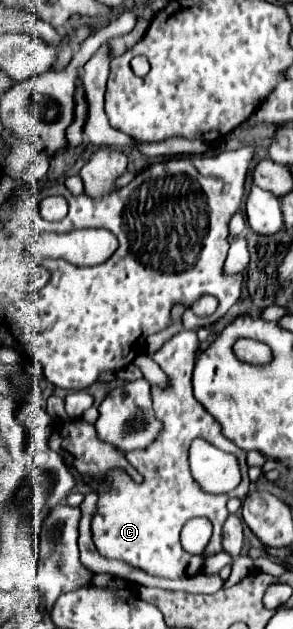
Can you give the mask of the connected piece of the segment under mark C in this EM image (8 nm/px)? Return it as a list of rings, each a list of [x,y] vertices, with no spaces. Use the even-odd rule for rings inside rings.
[[[179,331],[153,355],[153,361],[169,375],[171,387],[153,387],[153,409],[157,409],[157,417],[165,425],[161,431],[161,439],[157,439],[157,443],[153,443],[153,447],[147,447],[145,451],[131,451],[127,455],[127,459],[133,461],[133,467],[143,473],[143,483],[133,483],[127,473],[120,469],[113,469],[103,481],[91,481],[85,475],[85,481],[91,483],[99,493],[99,509],[93,519],[93,541],[97,545],[97,551],[107,559],[119,559],[135,569],[145,571],[147,575],[165,579],[181,579],[185,575],[197,575],[203,571],[205,557],[215,555],[223,549],[221,527],[229,515],[229,497],[243,499],[249,493],[247,451],[235,447],[235,443],[221,433],[221,425],[217,423],[217,419],[213,419],[213,415],[209,415],[193,397],[191,373],[197,347],[199,341],[195,331]],[[195,437],[203,437],[211,445],[237,455],[241,465],[241,483],[235,491],[231,491],[231,495],[205,493],[199,483],[195,483],[189,469],[189,445]],[[193,517],[207,517],[213,523],[213,535],[201,555],[183,551],[179,541],[181,527]]]

